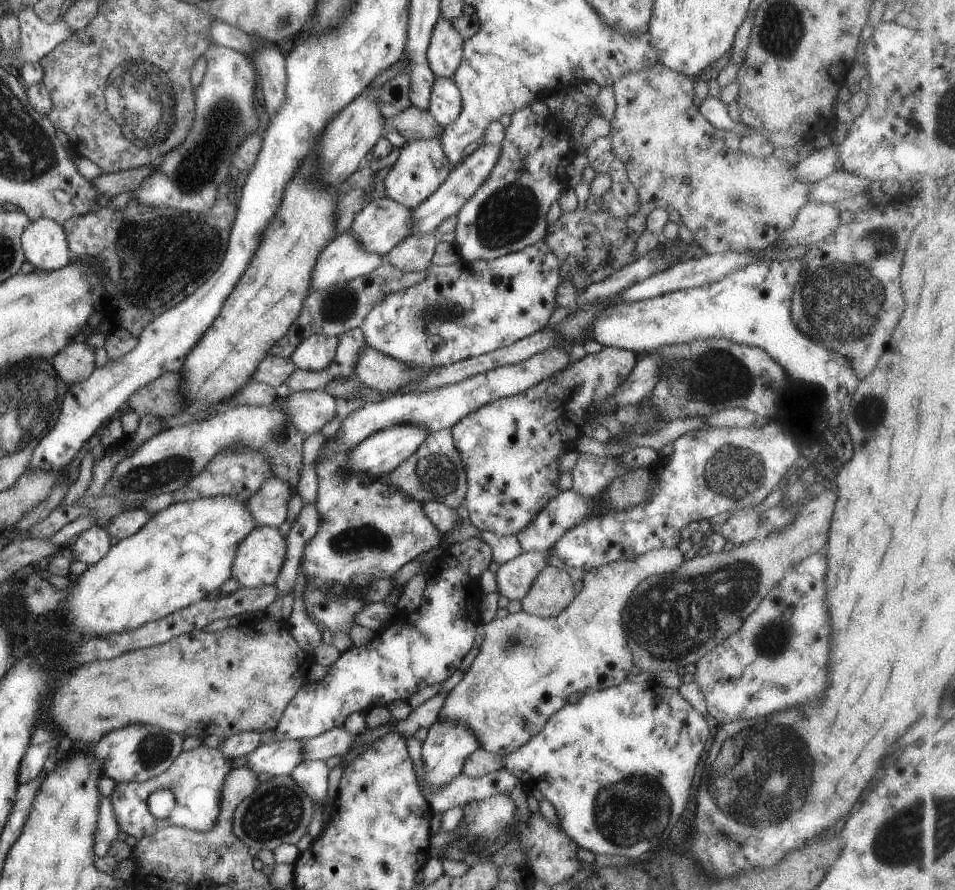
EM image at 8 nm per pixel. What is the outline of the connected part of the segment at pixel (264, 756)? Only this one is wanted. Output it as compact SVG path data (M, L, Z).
M302 740L275 741L259 745L246 756L246 764L254 774L288 775L303 760Z

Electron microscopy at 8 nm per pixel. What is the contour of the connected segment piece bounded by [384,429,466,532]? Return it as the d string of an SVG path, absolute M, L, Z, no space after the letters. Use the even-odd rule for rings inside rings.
M439 429L429 433L403 462L388 472L384 478L384 483L399 489L416 501L435 501L446 504L452 511L456 512L458 518L456 524L448 529L448 532L465 519L460 505L461 500L466 495L465 469L458 450L455 448L450 429Z

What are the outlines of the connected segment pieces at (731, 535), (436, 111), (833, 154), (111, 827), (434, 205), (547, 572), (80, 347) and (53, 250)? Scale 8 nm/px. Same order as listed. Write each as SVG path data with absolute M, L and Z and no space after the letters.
M750 508L739 509L722 526L717 526L716 529L736 547L754 538L757 527L760 525L759 515L760 512L755 512Z
M452 77L433 79L428 107L433 118L444 128L459 114L461 108L460 90Z
M831 144L826 148L813 149L807 158L797 162L794 166L794 175L798 181L814 183L839 170L838 146Z
M101 797L97 807L97 822L94 830L94 845L92 851L95 856L107 855L107 848L111 840L115 839L118 826L115 813L112 812L112 804L109 797Z
M481 143L465 157L459 164L453 164L445 180L431 193L425 200L422 200L412 210L410 229L407 235L419 233L435 232L439 223L451 216L457 214L461 205L485 182L491 169L495 166L499 158L500 144Z
M547 564L520 603L523 612L547 618L559 614L574 598L573 581L566 571Z
M71 342L53 356L49 362L56 375L70 385L85 380L93 372L95 368L93 351L94 348L85 342Z
M39 217L32 220L29 226L26 226L22 234L22 247L26 251L27 262L30 262L34 269L39 269L40 271L58 269L67 265L72 259L62 225L58 225L50 218Z

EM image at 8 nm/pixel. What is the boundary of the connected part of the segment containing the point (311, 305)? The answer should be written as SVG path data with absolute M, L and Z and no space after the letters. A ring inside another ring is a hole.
M387 260L367 274L345 281L343 284L335 283L325 289L310 290L303 299L302 307L297 318L289 325L285 334L273 344L266 356L277 355L287 358L295 347L308 336L327 335L338 337L342 332L360 327L365 315L382 301L387 294L409 288L425 278L427 270L409 271L408 273L392 267Z

